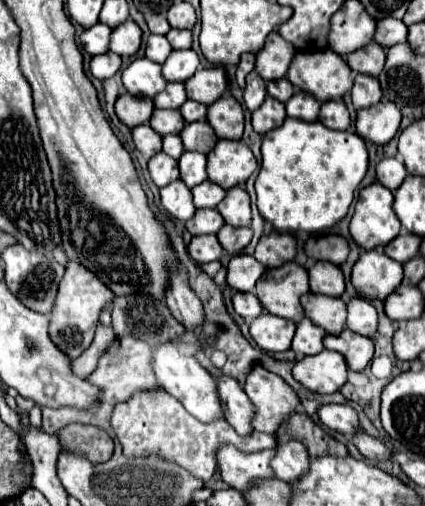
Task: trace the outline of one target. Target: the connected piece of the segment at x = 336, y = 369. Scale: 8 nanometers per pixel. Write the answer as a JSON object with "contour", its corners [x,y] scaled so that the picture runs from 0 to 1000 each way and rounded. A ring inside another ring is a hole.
{"contour":[[[760,692],[741,704],[718,704],[689,723],[689,747],[722,771],[746,779],[784,779],[816,759],[821,727],[798,696]]]}

